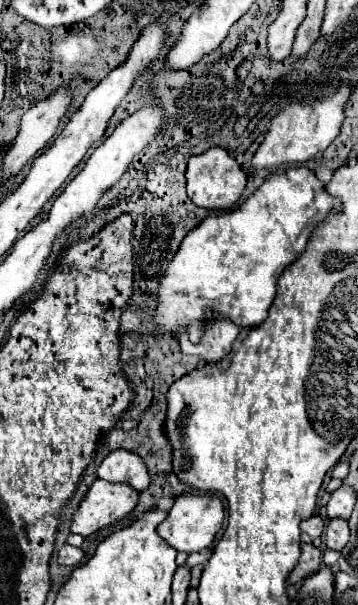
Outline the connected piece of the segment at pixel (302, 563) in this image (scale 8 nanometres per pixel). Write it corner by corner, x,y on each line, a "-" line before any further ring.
302,543
300,549
302,549
302,555
298,559
298,565
288,575
288,583
292,583
292,585
304,581
304,577
316,573
320,569
320,565
322,565
322,551
318,547

